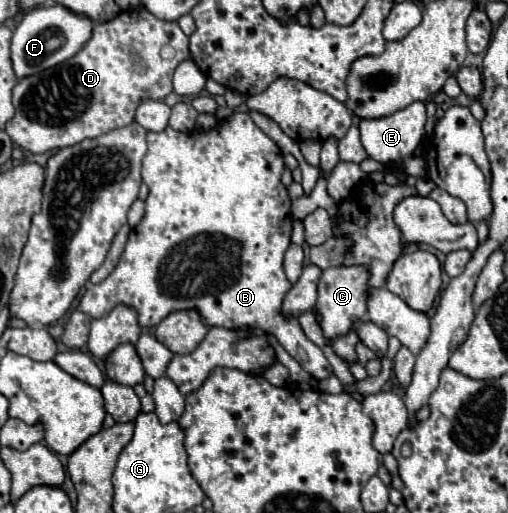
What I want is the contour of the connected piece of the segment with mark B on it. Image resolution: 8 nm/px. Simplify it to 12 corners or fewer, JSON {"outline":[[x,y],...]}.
{"outline":[[248,113],[150,131],[146,213],[78,309],[196,309],[273,334],[292,233],[278,145]]}

